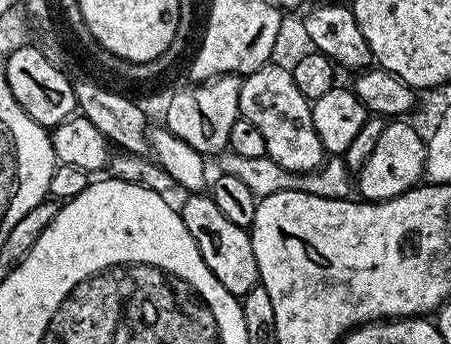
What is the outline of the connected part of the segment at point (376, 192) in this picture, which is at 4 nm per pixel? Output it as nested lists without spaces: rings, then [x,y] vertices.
[[[395,119],[384,124],[380,139],[369,159],[357,172],[357,193],[365,201],[388,201],[414,189],[424,180],[427,168],[427,142],[408,122]]]

